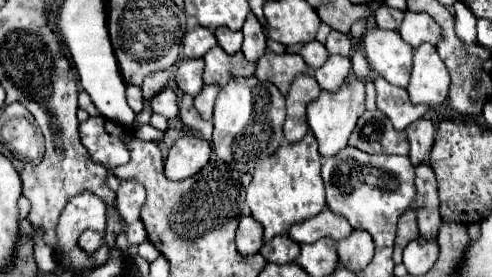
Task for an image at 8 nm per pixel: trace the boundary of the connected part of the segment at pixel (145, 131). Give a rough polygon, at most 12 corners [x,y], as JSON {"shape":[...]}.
{"shape":[[141,126],[137,136],[147,142],[159,142],[163,138],[163,132]]}

